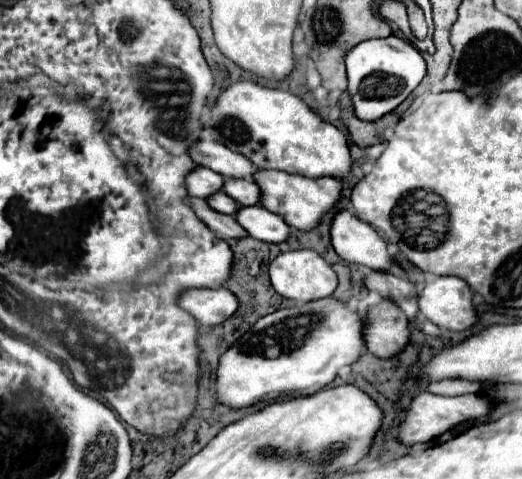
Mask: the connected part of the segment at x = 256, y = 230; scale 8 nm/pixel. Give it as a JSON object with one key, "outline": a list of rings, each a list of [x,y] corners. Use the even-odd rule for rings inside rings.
{"outline":[[[256,205],[256,207],[238,207],[234,219],[248,231],[250,237],[266,243],[282,243],[288,239],[290,229],[286,227],[280,215]]]}

